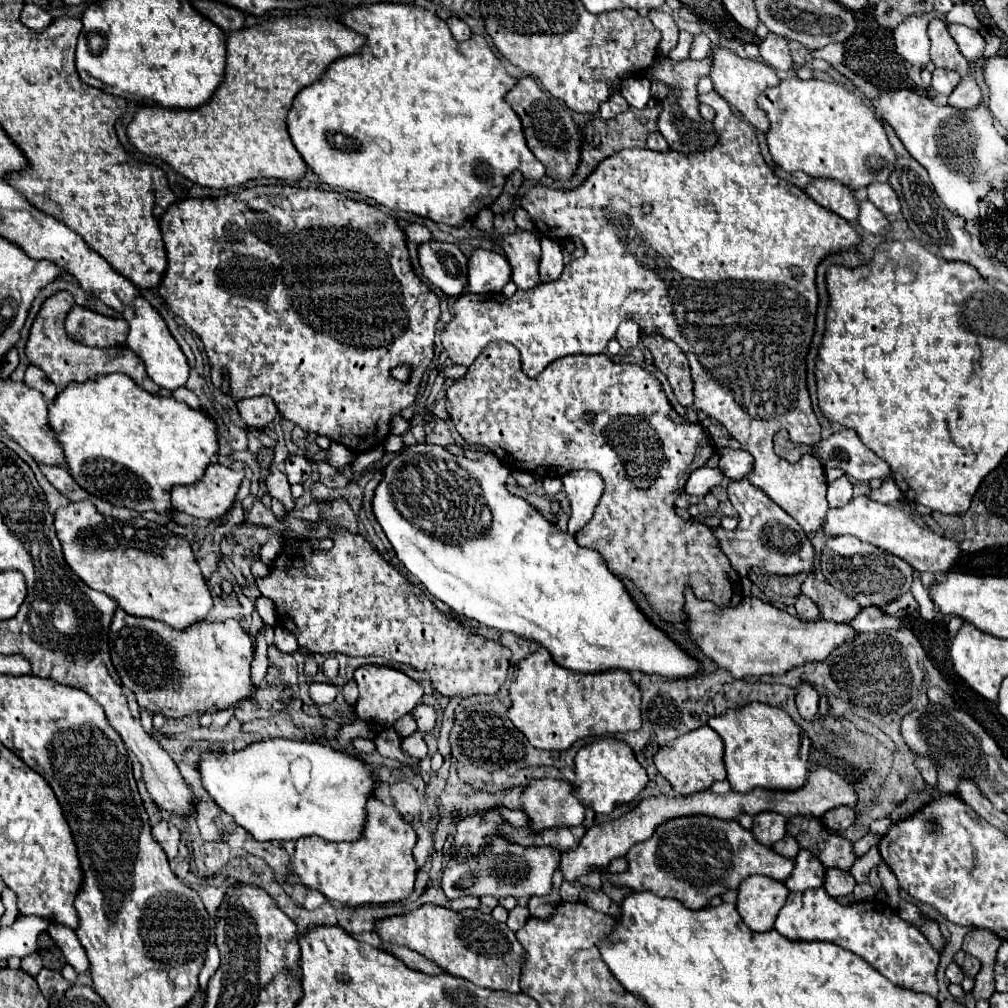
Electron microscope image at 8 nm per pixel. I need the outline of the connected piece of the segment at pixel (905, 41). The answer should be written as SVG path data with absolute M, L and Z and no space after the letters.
M934 12L930 14L912 14L906 20L902 20L902 24L898 24L898 28L894 30L894 40L896 40L896 50L898 54L916 64L916 66L926 66L926 62L930 60L928 52L930 52L930 38L928 38L928 24L930 20L936 18Z

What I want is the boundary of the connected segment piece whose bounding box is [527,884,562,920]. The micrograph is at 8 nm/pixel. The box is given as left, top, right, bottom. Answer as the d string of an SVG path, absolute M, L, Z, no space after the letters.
M554 884L551 894L542 897L531 897L527 905L530 915L542 920L551 918L552 914L556 911L556 906L562 902L559 889L560 884L558 884L558 886Z

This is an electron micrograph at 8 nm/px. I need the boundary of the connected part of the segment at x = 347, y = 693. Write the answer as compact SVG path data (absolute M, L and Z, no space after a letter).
M350 680L350 682L346 682L346 684L344 684L342 695L350 706L355 705L358 699L359 692L354 680Z

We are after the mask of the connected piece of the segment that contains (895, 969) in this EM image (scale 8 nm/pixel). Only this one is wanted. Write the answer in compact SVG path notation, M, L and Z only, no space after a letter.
M824 888L790 892L786 904L778 912L774 928L788 940L834 942L864 958L872 968L876 968L896 986L914 992L926 992L932 996L938 994L936 970L940 962L940 952L932 948L932 944L918 926L902 920L894 912L894 908L890 908L882 900L872 900L872 906L868 900L844 906L838 904L834 898L826 896Z

